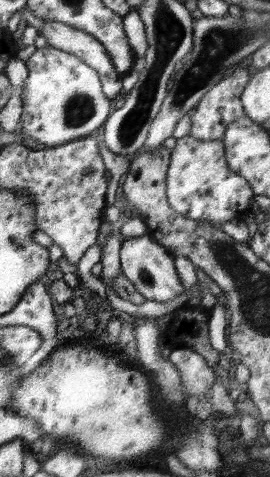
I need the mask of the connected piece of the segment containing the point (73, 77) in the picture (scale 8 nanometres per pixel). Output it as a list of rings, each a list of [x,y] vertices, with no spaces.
[[[49,45],[37,48],[25,64],[29,73],[24,93],[18,93],[23,102],[19,128],[30,135],[30,143],[58,146],[99,133],[110,116],[110,100],[104,96],[94,68],[76,55]]]

